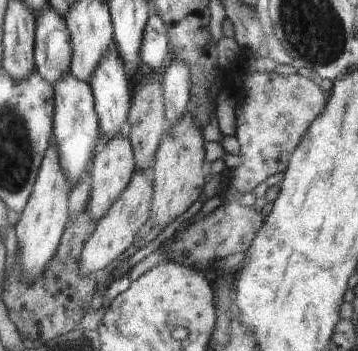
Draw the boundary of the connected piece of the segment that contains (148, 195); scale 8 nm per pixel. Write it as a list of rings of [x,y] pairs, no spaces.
[[[151,167],[145,170],[136,170],[127,186],[119,194],[119,198],[111,204],[109,212],[97,222],[97,227],[91,239],[84,245],[84,252],[81,254],[81,272],[85,276],[93,276],[99,270],[103,270],[109,262],[113,262],[121,256],[131,242],[135,240],[139,228],[147,222],[149,212],[152,212],[153,178],[149,176]]]

